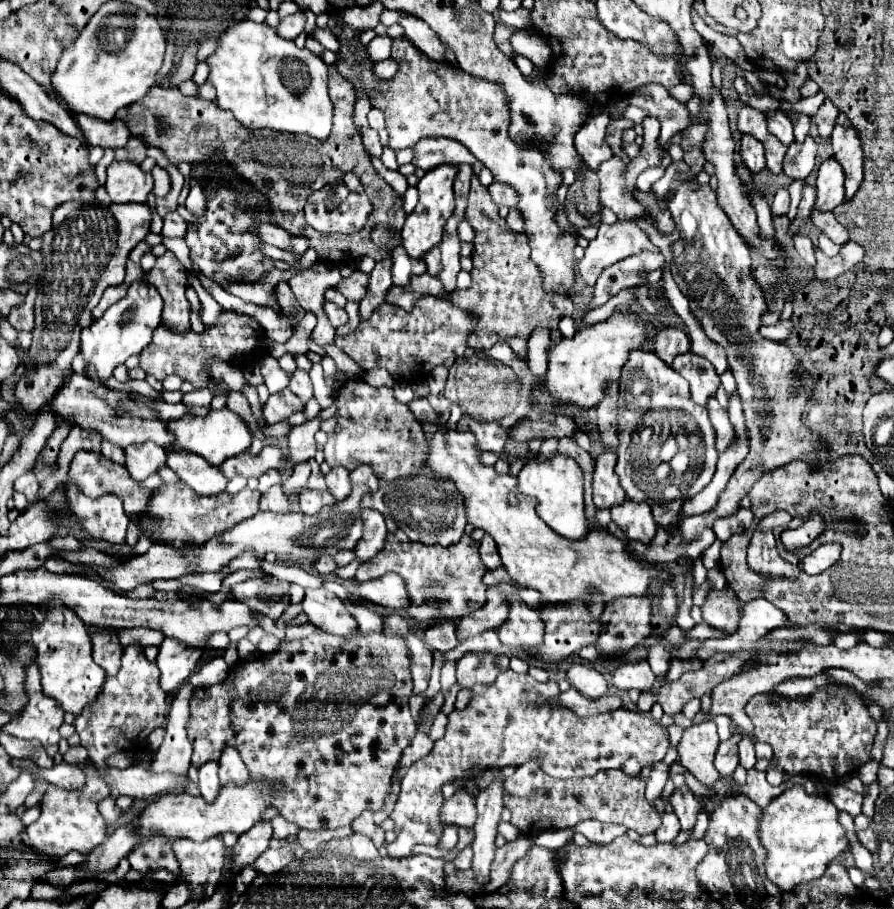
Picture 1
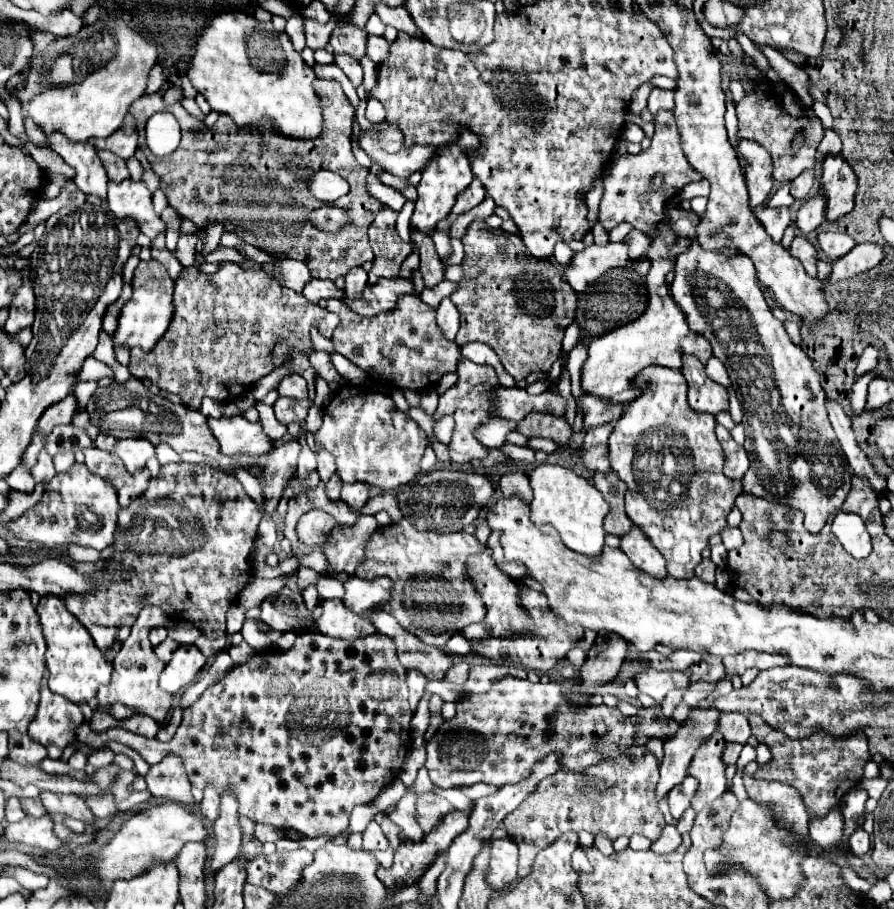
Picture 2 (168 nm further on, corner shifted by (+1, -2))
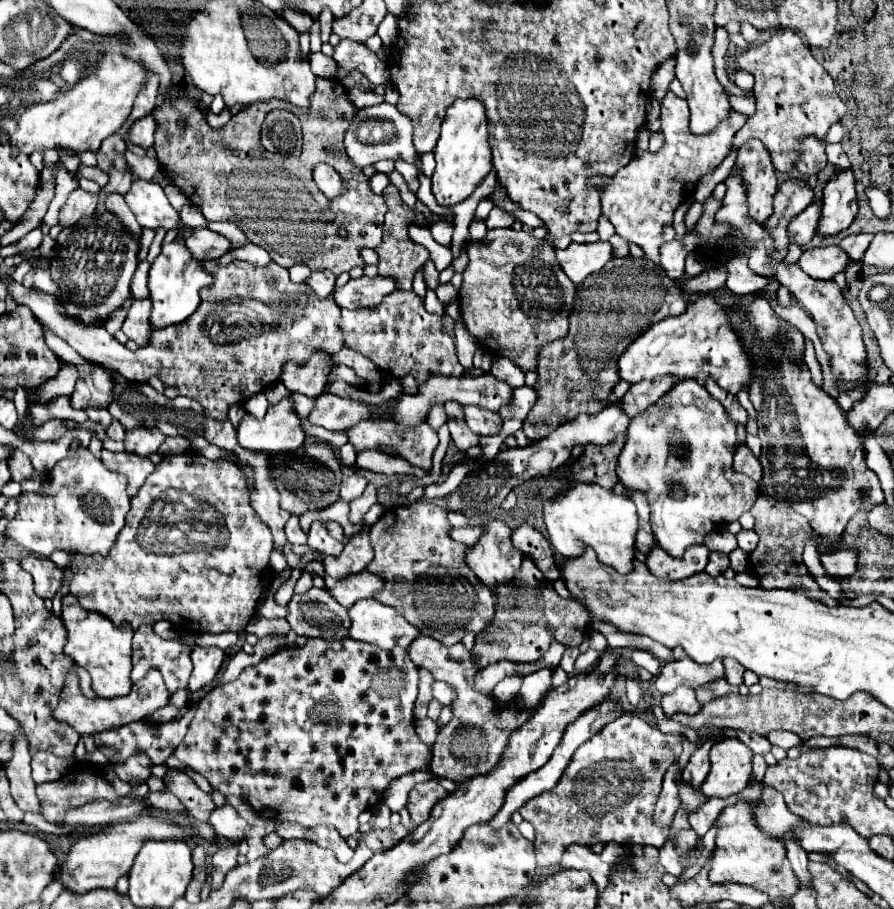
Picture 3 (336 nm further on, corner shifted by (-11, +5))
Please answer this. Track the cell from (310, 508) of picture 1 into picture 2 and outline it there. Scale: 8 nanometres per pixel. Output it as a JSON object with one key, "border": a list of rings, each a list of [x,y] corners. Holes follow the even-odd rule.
{"border":[[[310,509],[308,513],[304,513],[296,525],[296,533],[300,537],[300,541],[304,541],[306,545],[318,545],[324,541],[324,535],[336,525],[336,519],[332,515],[328,515],[322,509]]]}

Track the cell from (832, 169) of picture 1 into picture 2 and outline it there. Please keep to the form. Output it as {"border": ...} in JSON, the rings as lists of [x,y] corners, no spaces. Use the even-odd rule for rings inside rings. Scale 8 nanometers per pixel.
{"border":[[[818,193],[812,199],[808,199],[806,205],[802,205],[800,211],[798,211],[798,215],[796,215],[796,225],[804,233],[816,231],[818,225],[826,219],[826,203],[828,203],[828,199],[822,193]]]}

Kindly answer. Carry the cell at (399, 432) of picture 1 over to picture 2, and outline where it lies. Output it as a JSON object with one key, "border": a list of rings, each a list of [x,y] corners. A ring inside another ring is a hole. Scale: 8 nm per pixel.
{"border":[[[342,385],[328,405],[330,411],[314,439],[320,449],[326,449],[334,455],[338,475],[344,483],[364,481],[384,491],[394,491],[420,475],[426,433],[416,421],[396,409],[390,395],[364,387]]]}

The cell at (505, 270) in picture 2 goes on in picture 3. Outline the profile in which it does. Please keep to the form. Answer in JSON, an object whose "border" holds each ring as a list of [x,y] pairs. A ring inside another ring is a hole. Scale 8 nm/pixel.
{"border":[[[492,230],[486,242],[470,242],[466,252],[470,264],[458,298],[462,322],[480,348],[512,360],[522,372],[536,370],[536,352],[568,333],[568,310],[576,296],[576,286],[560,270],[552,244],[518,230]],[[548,314],[556,315],[548,320]]]}

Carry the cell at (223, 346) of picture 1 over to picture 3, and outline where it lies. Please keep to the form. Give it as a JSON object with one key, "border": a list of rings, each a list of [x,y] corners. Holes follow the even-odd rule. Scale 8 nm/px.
{"border":[[[206,260],[204,268],[214,276],[214,286],[202,290],[202,304],[198,306],[198,310],[188,320],[176,326],[154,330],[150,344],[138,348],[136,352],[116,342],[104,326],[80,326],[80,322],[68,318],[68,314],[60,310],[54,296],[40,290],[24,288],[14,280],[4,280],[4,284],[16,304],[28,306],[42,322],[42,326],[48,326],[56,336],[66,340],[80,356],[94,360],[108,370],[120,372],[130,382],[146,382],[152,376],[158,376],[164,386],[172,386],[178,390],[180,396],[200,402],[204,412],[220,422],[228,420],[228,408],[232,404],[242,404],[254,394],[262,392],[268,384],[278,382],[284,362],[306,362],[312,350],[322,348],[330,354],[336,354],[344,346],[340,334],[340,308],[336,306],[336,302],[332,298],[318,298],[308,284],[290,282],[288,270],[278,266],[276,262],[270,262],[268,266],[256,266],[242,260],[232,260],[228,264],[220,264],[218,260]]]}

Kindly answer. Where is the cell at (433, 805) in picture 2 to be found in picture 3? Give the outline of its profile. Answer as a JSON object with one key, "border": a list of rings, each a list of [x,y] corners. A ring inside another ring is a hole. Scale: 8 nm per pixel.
{"border":[[[432,778],[432,780],[426,780],[426,782],[422,782],[422,784],[416,784],[416,786],[412,788],[410,798],[408,798],[408,804],[406,804],[412,822],[414,822],[416,826],[420,826],[422,822],[426,822],[428,816],[430,816],[432,806],[434,806],[440,798],[444,798],[446,794],[448,794],[448,792],[446,792],[446,790],[438,784],[438,780],[434,780],[434,778]]]}

